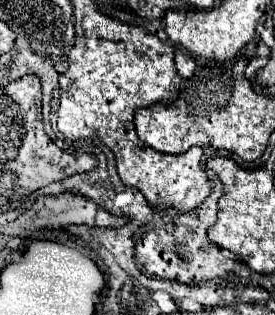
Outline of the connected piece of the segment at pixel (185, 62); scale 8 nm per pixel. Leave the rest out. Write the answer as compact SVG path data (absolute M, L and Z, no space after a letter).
M177 54L175 56L175 68L177 72L183 79L188 79L192 77L195 73L197 63L191 56L185 56L185 54Z

